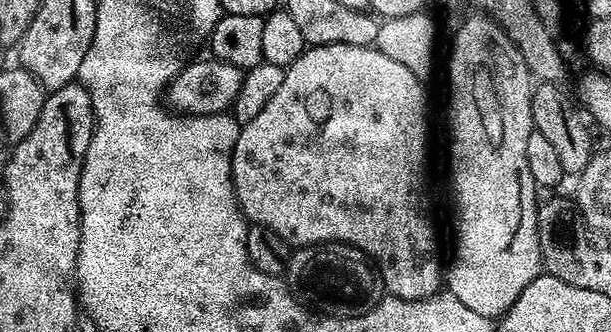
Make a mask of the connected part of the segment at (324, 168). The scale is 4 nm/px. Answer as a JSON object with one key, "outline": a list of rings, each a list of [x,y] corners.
{"outline":[[[321,45],[320,47],[308,46],[301,53],[301,57],[297,57],[297,61],[293,61],[283,73],[283,80],[277,93],[273,93],[269,105],[265,105],[265,109],[261,109],[261,113],[257,113],[257,117],[253,117],[253,121],[242,124],[239,128],[239,136],[235,142],[235,148],[231,154],[231,180],[235,186],[235,196],[239,202],[239,208],[243,210],[244,216],[254,226],[264,227],[272,231],[278,239],[283,240],[284,244],[294,245],[295,247],[304,247],[310,243],[348,243],[357,249],[361,249],[367,254],[367,258],[377,268],[378,278],[387,286],[385,289],[387,295],[396,295],[399,299],[421,299],[426,298],[438,292],[441,287],[441,263],[439,267],[439,243],[435,240],[435,227],[431,224],[431,211],[427,208],[427,191],[423,186],[427,183],[427,95],[423,92],[424,84],[417,77],[413,77],[413,73],[409,73],[409,69],[405,69],[405,65],[398,64],[397,61],[390,60],[385,57],[375,46],[358,47],[357,45]]]}

